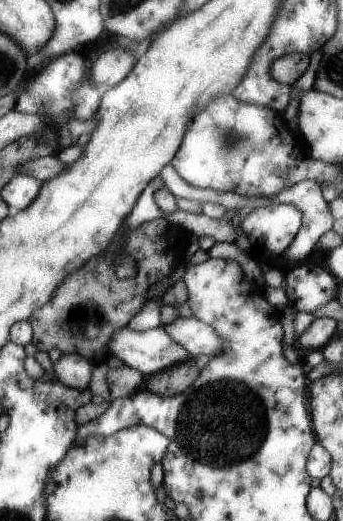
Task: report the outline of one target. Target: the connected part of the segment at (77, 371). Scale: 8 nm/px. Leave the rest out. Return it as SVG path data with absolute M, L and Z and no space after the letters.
M65 353L53 364L53 373L63 384L83 391L91 382L93 363L80 354Z

